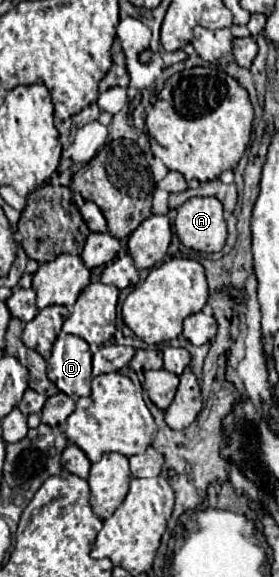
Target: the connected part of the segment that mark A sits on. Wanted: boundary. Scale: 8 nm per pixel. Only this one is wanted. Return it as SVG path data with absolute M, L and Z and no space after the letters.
M190 198L178 208L178 238L198 252L220 252L226 242L226 220L216 198Z

